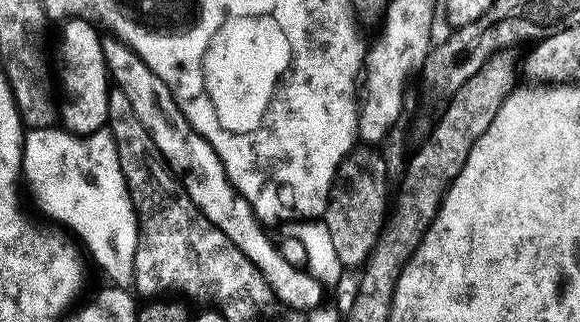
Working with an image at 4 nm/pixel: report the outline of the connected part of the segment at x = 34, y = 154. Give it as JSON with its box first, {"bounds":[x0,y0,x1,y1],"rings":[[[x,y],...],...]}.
{"bounds":[22,126,138,289],"rings":[[[61,126],[31,128],[22,142],[22,171],[30,182],[43,210],[54,220],[67,224],[86,243],[90,256],[102,267],[111,285],[129,289],[134,283],[134,259],[138,245],[138,216],[130,201],[130,195],[120,170],[120,158],[116,154],[116,142],[109,130],[94,132],[90,136],[75,136]]]}

